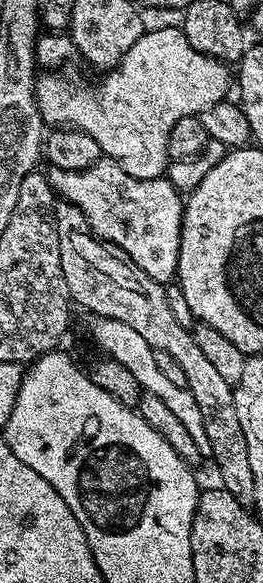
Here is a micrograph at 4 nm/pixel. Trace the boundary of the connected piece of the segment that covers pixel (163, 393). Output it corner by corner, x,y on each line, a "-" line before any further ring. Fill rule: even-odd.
92,317
91,334
99,341
99,348
107,356
114,356
133,376
137,376
139,386
142,391
157,396
161,399
169,409
176,414
177,420
181,420
181,424
185,424
185,428
189,431
189,436
193,436
200,455
207,456
211,453
211,445
209,444
209,436
205,436
205,428
201,420
201,408
197,408
197,400
193,400
190,390
187,388
177,388
177,384
173,384
168,378
161,373
161,368
157,368
157,360
155,359
155,350
145,340
130,328
129,325
112,318
96,318

